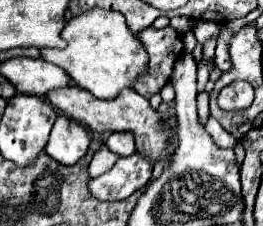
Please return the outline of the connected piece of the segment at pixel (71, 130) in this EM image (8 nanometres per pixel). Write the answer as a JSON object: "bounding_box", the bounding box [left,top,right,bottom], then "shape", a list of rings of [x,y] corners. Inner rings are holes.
{"bounding_box":[45,116,91,166],"shape":[[[59,116],[51,130],[51,138],[45,152],[53,160],[71,166],[77,164],[77,160],[89,152],[89,144],[91,144],[91,136],[83,124],[67,116]]]}

